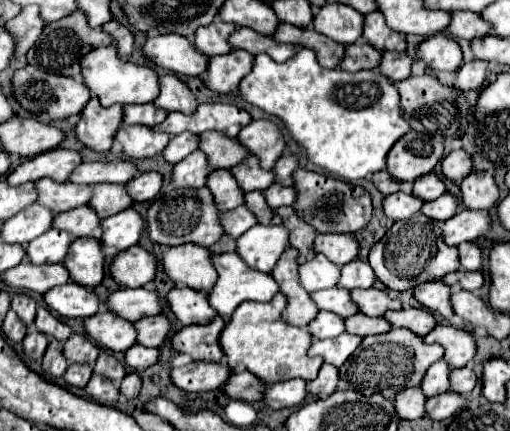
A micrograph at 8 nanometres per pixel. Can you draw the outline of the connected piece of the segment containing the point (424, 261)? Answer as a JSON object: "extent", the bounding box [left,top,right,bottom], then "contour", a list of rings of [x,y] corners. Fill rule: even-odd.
{"extent":[369,213,459,291],"contour":[[[421,213],[413,215],[407,221],[397,221],[381,241],[369,251],[369,263],[377,279],[391,291],[407,291],[425,281],[439,281],[443,275],[459,269],[459,251],[457,247],[445,245],[441,241],[439,223],[429,221]]]}

